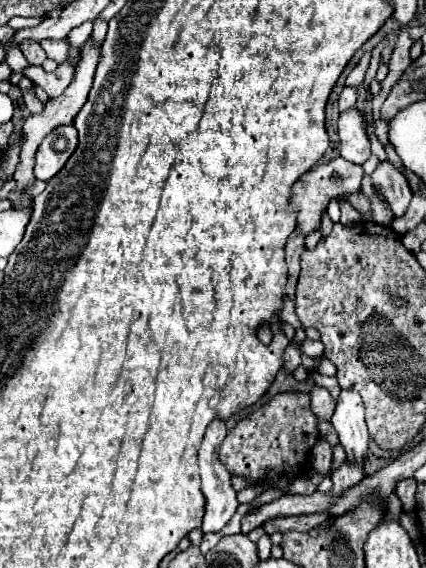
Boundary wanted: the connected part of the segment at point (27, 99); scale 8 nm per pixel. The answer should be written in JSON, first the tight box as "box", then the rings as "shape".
{"box":[22,90,44,114],"shape":[[[28,90],[28,92],[22,92],[22,96],[24,96],[24,104],[26,104],[26,108],[30,110],[30,114],[36,114],[36,112],[42,112],[42,108],[44,108],[44,104],[34,96],[34,90]]]}

